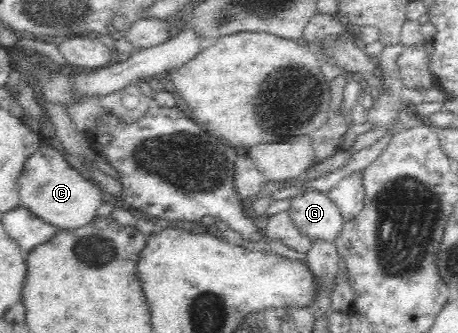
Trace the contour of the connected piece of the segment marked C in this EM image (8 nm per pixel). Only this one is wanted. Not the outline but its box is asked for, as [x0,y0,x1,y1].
[19,146,103,231]

